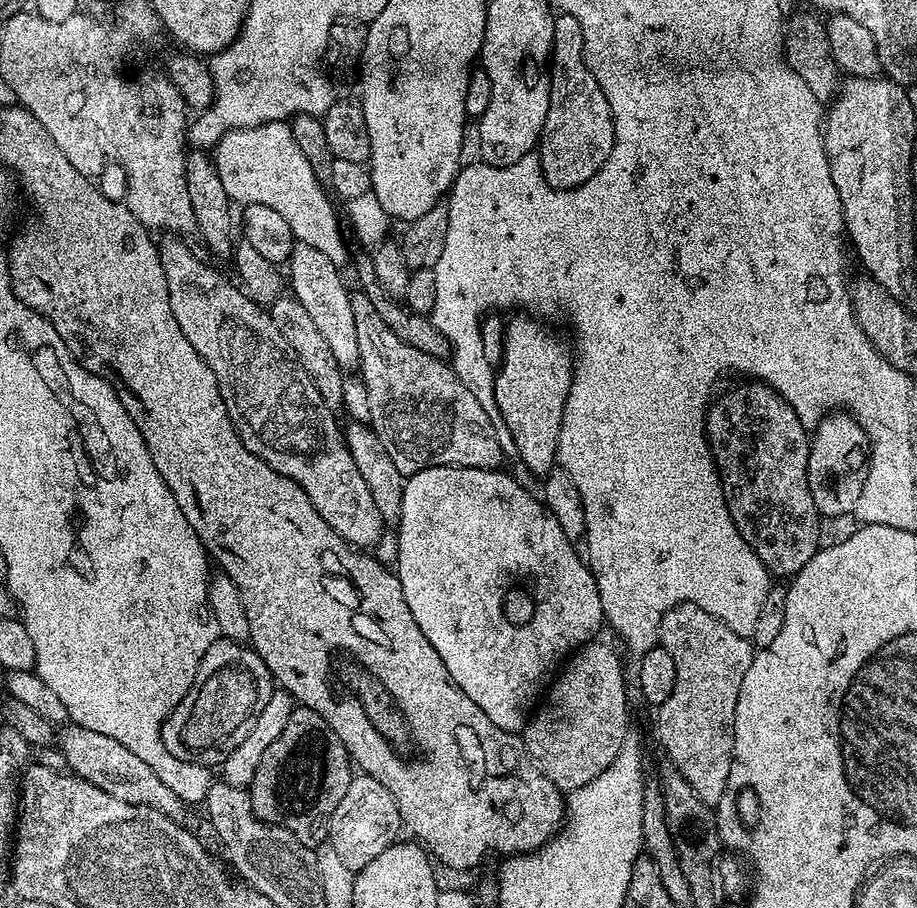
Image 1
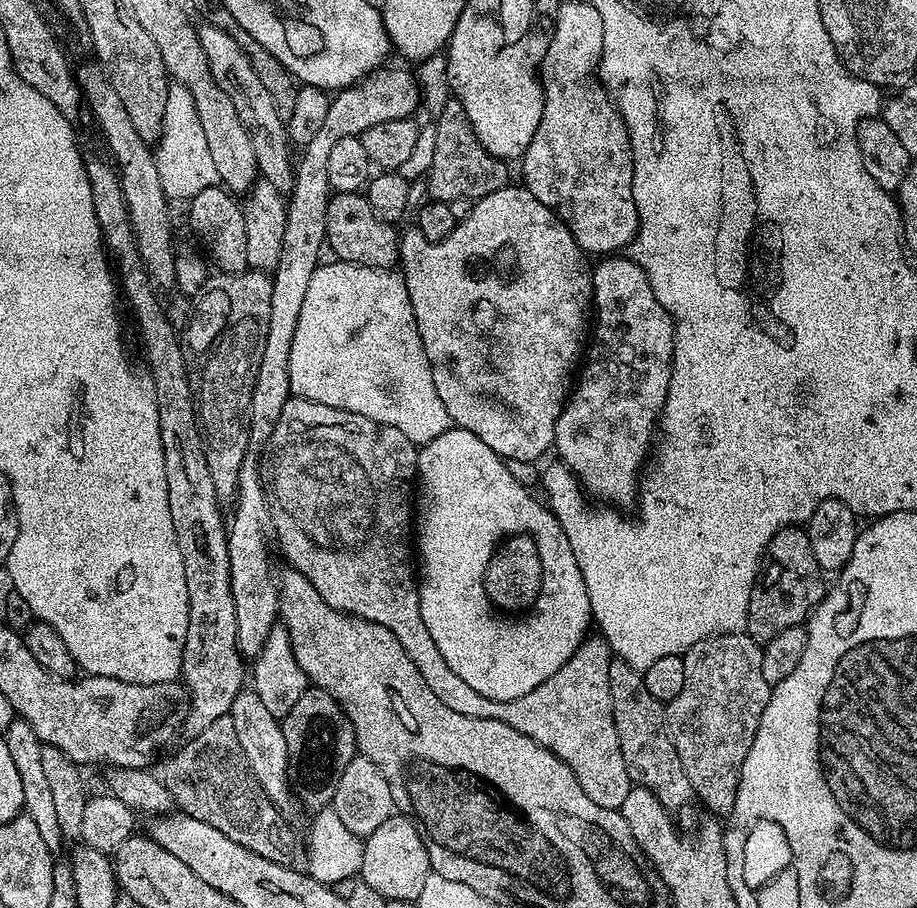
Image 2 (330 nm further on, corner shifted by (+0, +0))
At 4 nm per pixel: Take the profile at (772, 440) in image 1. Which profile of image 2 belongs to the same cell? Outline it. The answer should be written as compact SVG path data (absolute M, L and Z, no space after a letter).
M803 527L780 528L778 534L768 543L766 549L766 563L757 579L756 587L752 590L750 606L748 607L747 635L753 636L758 642L772 640L782 630L790 630L803 625L811 616L812 611L824 599L826 591L825 573L821 572L818 562L814 562L814 550L810 550L810 538Z

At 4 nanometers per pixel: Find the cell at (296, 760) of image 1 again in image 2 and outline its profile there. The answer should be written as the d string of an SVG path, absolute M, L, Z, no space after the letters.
M312 686L302 694L302 698L298 698L298 702L294 702L290 714L284 716L282 727L292 794L301 809L309 808L312 814L317 814L331 805L338 778L342 778L342 770L346 770L346 762L357 755L352 724L329 692Z

